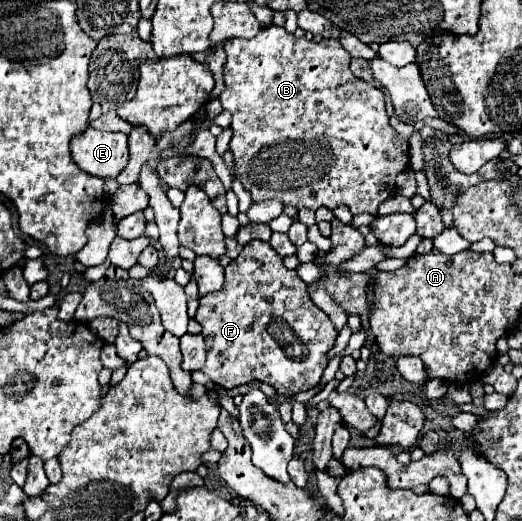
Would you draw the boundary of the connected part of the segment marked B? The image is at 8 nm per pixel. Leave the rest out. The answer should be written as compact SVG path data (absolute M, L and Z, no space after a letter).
M267 27L261 29L253 39L229 39L225 43L225 53L227 53L227 63L225 63L225 91L221 93L221 103L223 109L227 109L233 115L233 137L231 137L231 145L229 151L233 153L233 175L241 181L241 185L251 193L253 201L265 201L265 199L279 199L283 201L283 205L293 205L297 209L307 207L311 211L317 211L319 207L327 207L327 209L335 209L339 205L349 207L349 211L355 213L371 213L371 215L379 215L379 205L397 195L397 175L409 169L409 145L407 139L401 137L391 125L389 125L389 115L385 109L385 97L383 91L379 91L377 87L373 87L371 83L357 79L351 71L349 71L349 61L351 55L343 49L343 45L337 39L321 39L317 41L309 41L309 39L297 39L295 35L289 35L283 27Z

